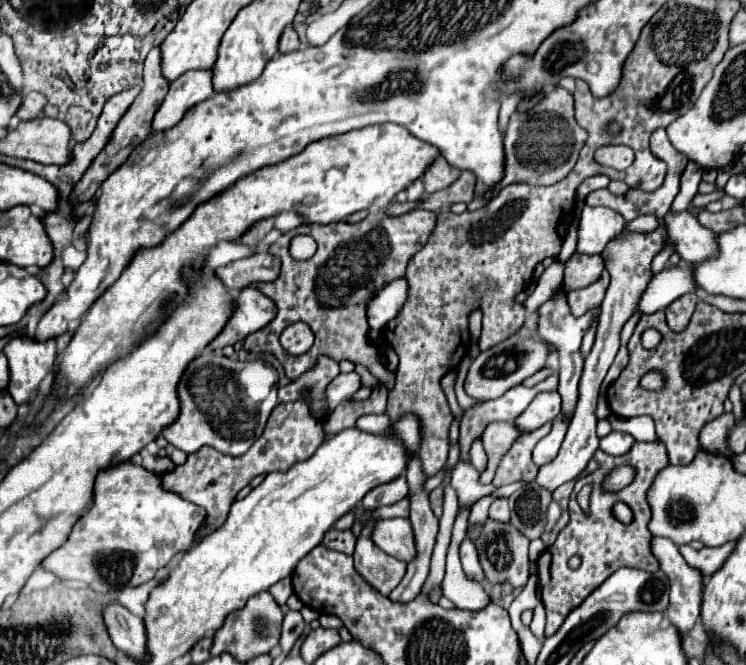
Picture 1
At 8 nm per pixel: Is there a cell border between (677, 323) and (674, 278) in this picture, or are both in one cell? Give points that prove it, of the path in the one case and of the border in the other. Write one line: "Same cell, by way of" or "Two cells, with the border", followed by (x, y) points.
Two cells, with the border (664, 310), (675, 299), (679, 299), (685, 293), (697, 291)

